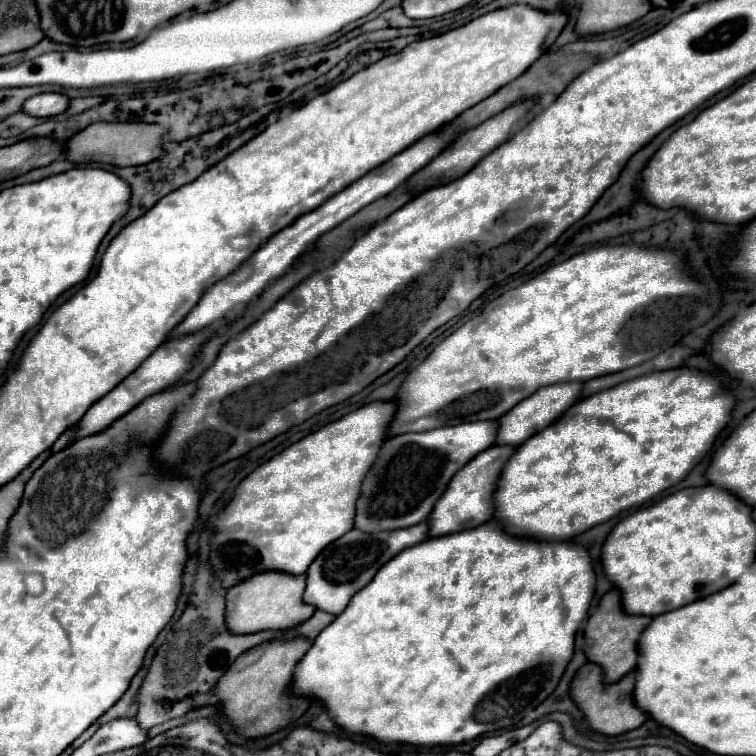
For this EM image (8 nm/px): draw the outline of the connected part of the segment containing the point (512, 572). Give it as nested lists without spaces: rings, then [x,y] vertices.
[[[485,523],[471,531],[461,531],[447,537],[431,537],[415,547],[407,547],[395,559],[387,561],[373,581],[363,587],[363,591],[355,593],[347,609],[335,617],[331,625],[327,625],[313,641],[311,651],[299,661],[295,669],[295,677],[291,681],[293,695],[317,697],[329,717],[349,733],[369,735],[381,743],[411,743],[411,745],[457,745],[465,741],[473,741],[479,735],[495,733],[499,729],[513,727],[517,717],[533,711],[541,701],[545,701],[553,689],[557,687],[567,663],[573,657],[575,647],[575,631],[581,621],[587,617],[589,603],[595,589],[595,573],[589,555],[585,549],[571,543],[543,543],[533,539],[517,539],[505,533],[497,523]]]

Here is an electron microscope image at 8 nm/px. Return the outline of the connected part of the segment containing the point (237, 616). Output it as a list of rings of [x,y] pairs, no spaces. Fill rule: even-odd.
[[[259,573],[233,589],[227,591],[225,595],[227,607],[225,607],[225,627],[233,635],[247,635],[247,633],[257,633],[257,631],[287,631],[303,621],[307,621],[313,613],[315,607],[307,607],[303,603],[303,575],[287,575],[287,573]],[[245,591],[247,591],[247,601],[245,601]]]

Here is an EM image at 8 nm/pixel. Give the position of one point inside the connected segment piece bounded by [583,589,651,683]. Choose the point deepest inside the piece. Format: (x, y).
(611, 635)

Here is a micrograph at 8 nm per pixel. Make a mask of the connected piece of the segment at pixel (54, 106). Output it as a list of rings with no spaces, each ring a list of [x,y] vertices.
[[[41,93],[41,95],[29,97],[23,103],[23,113],[31,115],[31,117],[49,119],[49,117],[55,117],[55,115],[63,113],[67,109],[67,105],[69,105],[69,99],[65,95],[59,95],[59,93]]]

